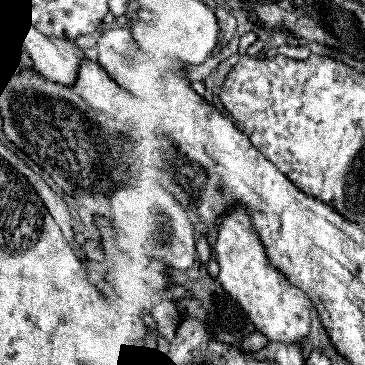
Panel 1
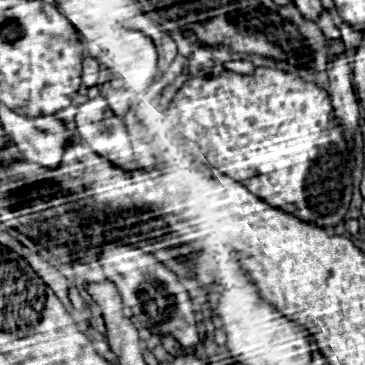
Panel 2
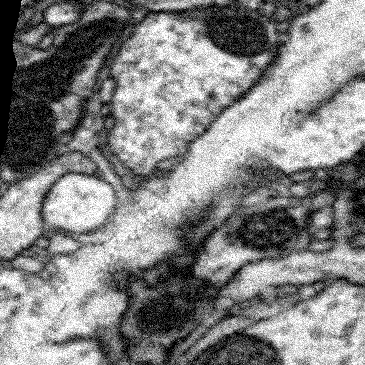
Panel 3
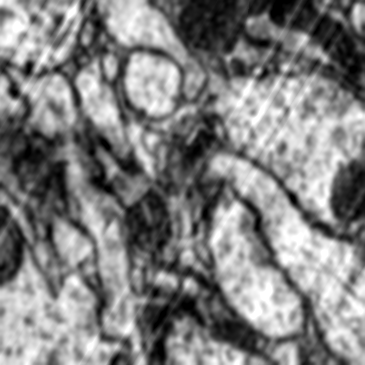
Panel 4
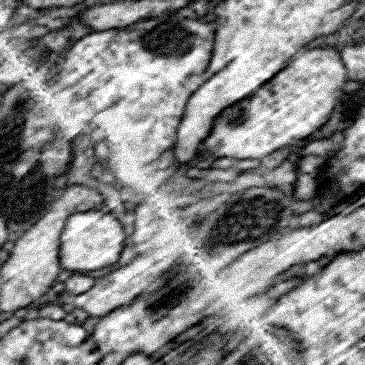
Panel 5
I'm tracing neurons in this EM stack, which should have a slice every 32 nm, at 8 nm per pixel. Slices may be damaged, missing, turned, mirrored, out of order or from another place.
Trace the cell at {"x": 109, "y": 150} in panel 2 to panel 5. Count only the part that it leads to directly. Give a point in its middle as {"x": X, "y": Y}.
{"x": 119, "y": 287}

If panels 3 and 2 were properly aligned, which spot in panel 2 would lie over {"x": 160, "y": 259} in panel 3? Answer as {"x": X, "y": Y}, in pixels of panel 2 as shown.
{"x": 103, "y": 196}

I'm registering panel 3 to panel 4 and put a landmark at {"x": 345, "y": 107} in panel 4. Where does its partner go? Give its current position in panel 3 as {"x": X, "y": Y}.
{"x": 153, "y": 37}

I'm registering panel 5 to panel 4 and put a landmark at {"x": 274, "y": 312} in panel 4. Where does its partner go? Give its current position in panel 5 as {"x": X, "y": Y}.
{"x": 321, "y": 77}

